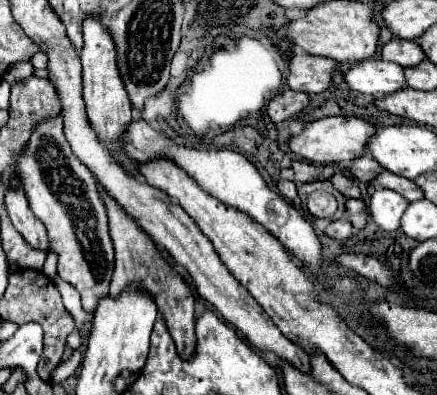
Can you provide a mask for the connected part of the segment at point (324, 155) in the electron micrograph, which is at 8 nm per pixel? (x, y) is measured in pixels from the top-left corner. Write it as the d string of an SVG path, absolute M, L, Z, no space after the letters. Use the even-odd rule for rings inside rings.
M332 116L332 118L322 118L322 120L306 124L300 134L294 134L288 140L288 148L312 164L322 164L322 166L324 164L344 164L346 166L356 156L362 156L368 140L374 136L374 132L376 132L376 128L362 118Z

